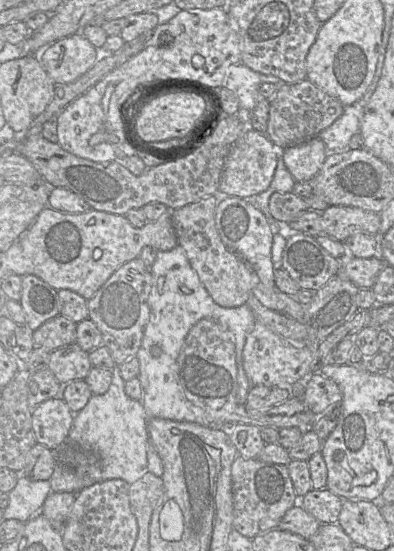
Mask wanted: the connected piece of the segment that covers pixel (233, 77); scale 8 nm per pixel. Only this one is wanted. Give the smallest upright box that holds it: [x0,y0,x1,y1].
[222,63,283,111]

